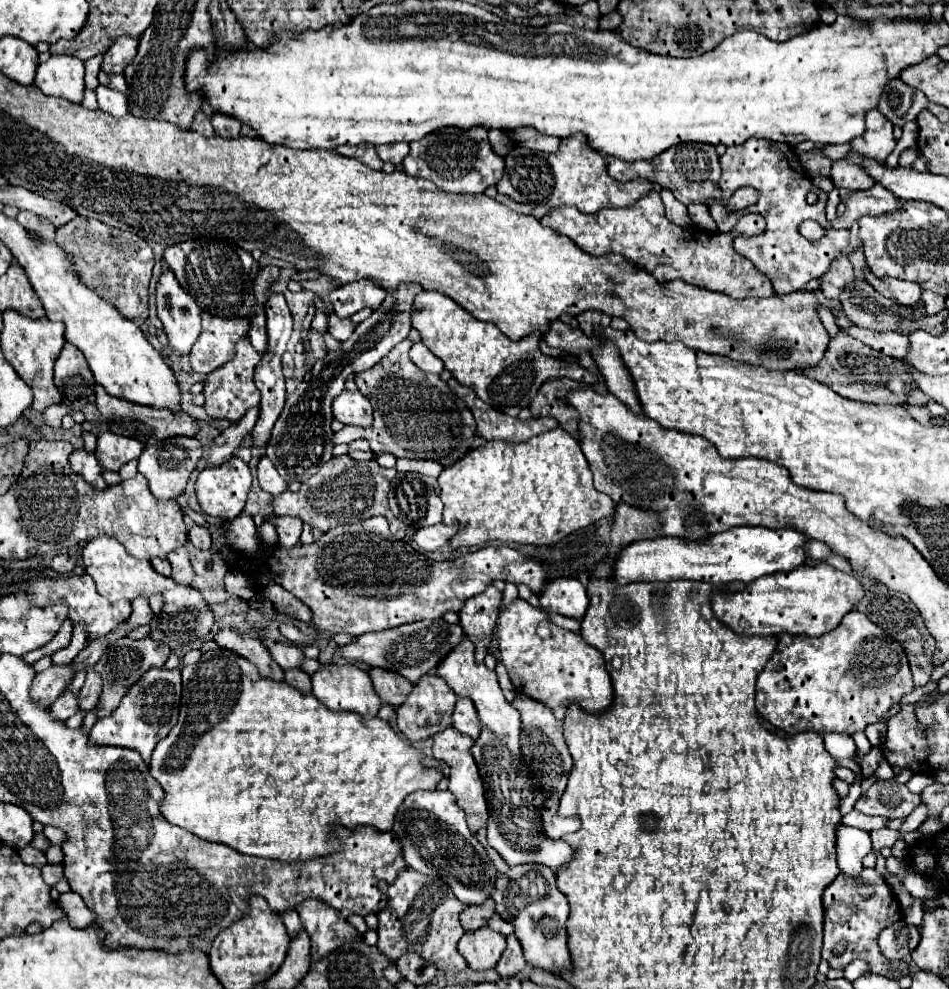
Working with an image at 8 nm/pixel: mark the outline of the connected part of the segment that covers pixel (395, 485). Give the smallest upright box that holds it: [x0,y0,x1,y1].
[389,472,443,530]

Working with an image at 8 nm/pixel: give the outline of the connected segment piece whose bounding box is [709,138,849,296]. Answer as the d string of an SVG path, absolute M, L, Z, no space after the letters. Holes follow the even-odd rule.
M749 138L747 142L739 146L729 146L725 154L721 156L721 200L709 202L709 212L717 222L717 228L721 232L727 232L735 226L735 222L743 216L743 212L759 212L767 220L767 228L759 236L739 236L733 240L735 252L751 260L757 270L761 270L771 282L779 296L785 296L789 292L805 288L805 284L813 278L821 278L827 274L833 266L833 260L841 254L847 254L849 246L849 230L835 230L829 226L829 220L825 218L825 202L827 194L813 184L813 180L805 174L803 166L799 164L799 158L795 152L789 152L789 146L783 142L771 142L771 140L755 140ZM751 186L759 192L757 204L739 210L739 212L725 212L727 200L733 196L735 190ZM809 192L815 192L819 196L819 202L815 206L809 206L805 202L805 196ZM805 220L815 220L825 228L825 236L821 240L807 240L799 234L799 224Z

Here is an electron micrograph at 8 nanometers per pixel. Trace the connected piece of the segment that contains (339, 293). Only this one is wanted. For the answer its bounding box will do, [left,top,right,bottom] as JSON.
[331,280,387,318]

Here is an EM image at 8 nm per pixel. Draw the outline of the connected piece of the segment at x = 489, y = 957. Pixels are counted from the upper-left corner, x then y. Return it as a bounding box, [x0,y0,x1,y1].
[459,928,505,970]

